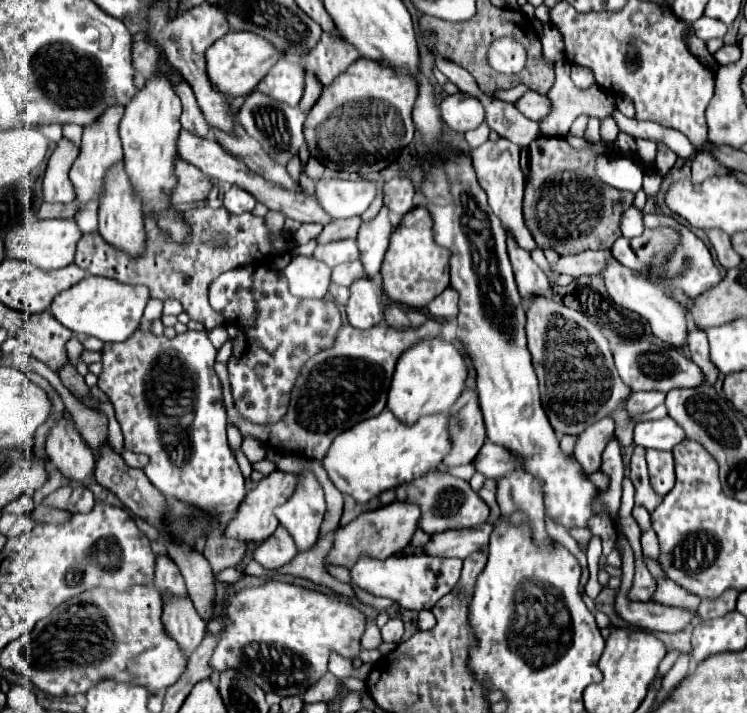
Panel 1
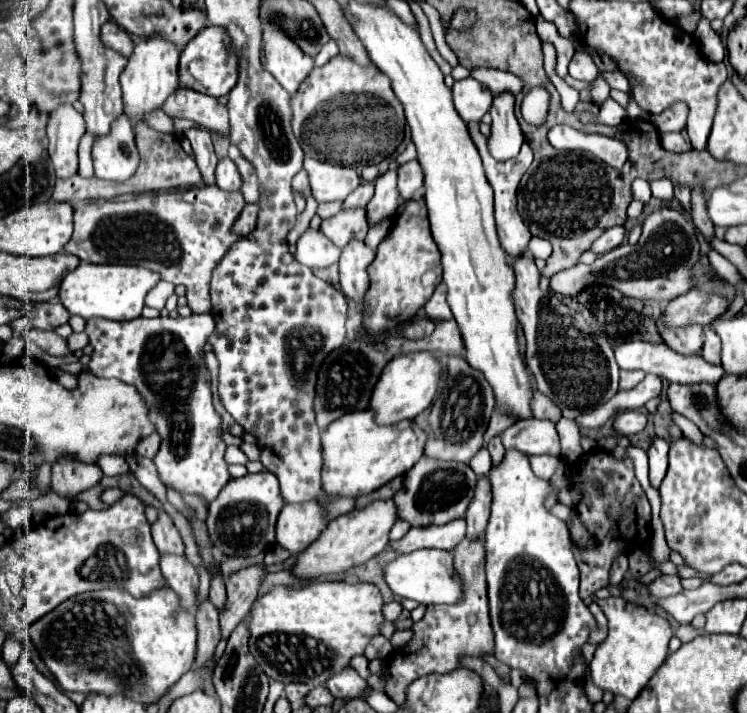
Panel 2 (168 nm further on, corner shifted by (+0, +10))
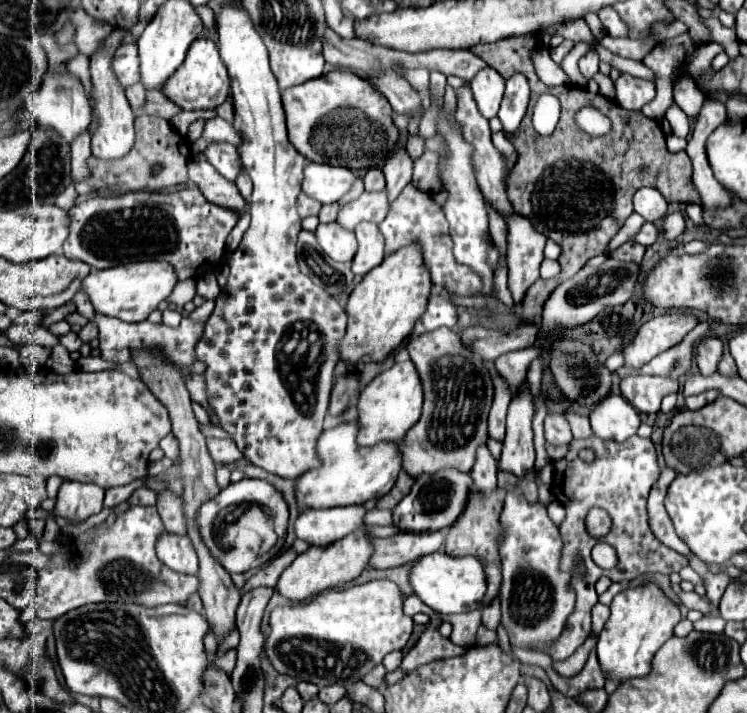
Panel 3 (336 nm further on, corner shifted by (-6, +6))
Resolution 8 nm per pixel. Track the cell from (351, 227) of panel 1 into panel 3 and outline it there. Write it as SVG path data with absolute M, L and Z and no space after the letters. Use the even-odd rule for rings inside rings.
M372 168L366 176L364 176L364 186L368 192L378 192L384 188L384 176L380 168Z

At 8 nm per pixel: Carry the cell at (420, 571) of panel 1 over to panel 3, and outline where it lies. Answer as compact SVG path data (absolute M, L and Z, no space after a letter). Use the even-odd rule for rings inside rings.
M444 552L422 556L410 572L410 584L414 588L414 594L440 614L478 610L486 594L486 574L482 572L482 564L478 564L478 560L474 560L472 556L452 558Z

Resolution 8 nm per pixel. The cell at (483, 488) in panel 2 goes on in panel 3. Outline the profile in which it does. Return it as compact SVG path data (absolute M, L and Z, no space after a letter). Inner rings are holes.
M488 446L478 448L478 456L474 468L470 470L470 476L474 480L474 488L480 492L490 492L496 488L496 460L490 454Z

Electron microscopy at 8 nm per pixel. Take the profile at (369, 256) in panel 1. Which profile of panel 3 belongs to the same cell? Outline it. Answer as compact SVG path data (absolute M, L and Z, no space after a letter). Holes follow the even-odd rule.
M398 148L384 164L386 190L390 202L402 192L402 188L412 180L412 164L414 160L408 156L406 148Z

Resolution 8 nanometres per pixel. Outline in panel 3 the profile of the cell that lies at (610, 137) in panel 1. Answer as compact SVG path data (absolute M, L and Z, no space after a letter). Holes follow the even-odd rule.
M592 106L582 108L576 114L576 122L588 134L606 134L612 128L610 126L610 120L602 112L598 112L596 108L592 108Z

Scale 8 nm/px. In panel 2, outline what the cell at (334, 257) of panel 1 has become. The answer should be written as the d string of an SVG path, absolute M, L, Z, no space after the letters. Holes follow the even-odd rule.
M340 210L336 216L322 220L320 232L332 240L338 248L344 248L348 240L364 240L368 232L366 224L366 210Z

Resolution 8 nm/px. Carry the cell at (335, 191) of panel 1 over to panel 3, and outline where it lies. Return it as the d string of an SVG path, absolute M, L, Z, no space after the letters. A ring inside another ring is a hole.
M308 162L302 190L306 196L322 204L330 204L340 200L350 190L350 186L354 184L354 178L356 178L354 172L348 168Z

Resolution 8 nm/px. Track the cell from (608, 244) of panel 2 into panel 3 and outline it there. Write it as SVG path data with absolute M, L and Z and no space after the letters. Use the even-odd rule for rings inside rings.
M646 222L646 224L642 226L642 230L636 234L634 240L640 242L640 244L644 244L644 246L650 246L650 244L654 244L654 242L658 240L658 234L660 234L658 228L656 228L654 224L648 224L648 222Z

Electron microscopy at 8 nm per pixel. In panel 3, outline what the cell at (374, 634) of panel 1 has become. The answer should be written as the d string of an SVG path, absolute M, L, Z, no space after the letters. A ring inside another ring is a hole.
M380 664L380 666L376 666L362 682L364 684L368 684L368 686L372 686L372 688L378 688L378 690L382 690L382 688L386 688L386 682L384 682L384 676L386 676L386 668Z

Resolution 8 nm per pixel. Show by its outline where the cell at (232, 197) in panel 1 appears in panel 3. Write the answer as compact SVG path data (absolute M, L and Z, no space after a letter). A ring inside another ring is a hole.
M212 142L204 150L206 160L228 180L236 180L240 174L240 160L238 150L228 142Z

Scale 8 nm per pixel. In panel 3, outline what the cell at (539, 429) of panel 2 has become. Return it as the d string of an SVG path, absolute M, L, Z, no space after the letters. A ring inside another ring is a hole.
M550 414L544 420L544 432L546 432L546 440L554 446L562 446L562 444L570 444L572 442L572 432L570 426L566 422L566 418L562 414Z

